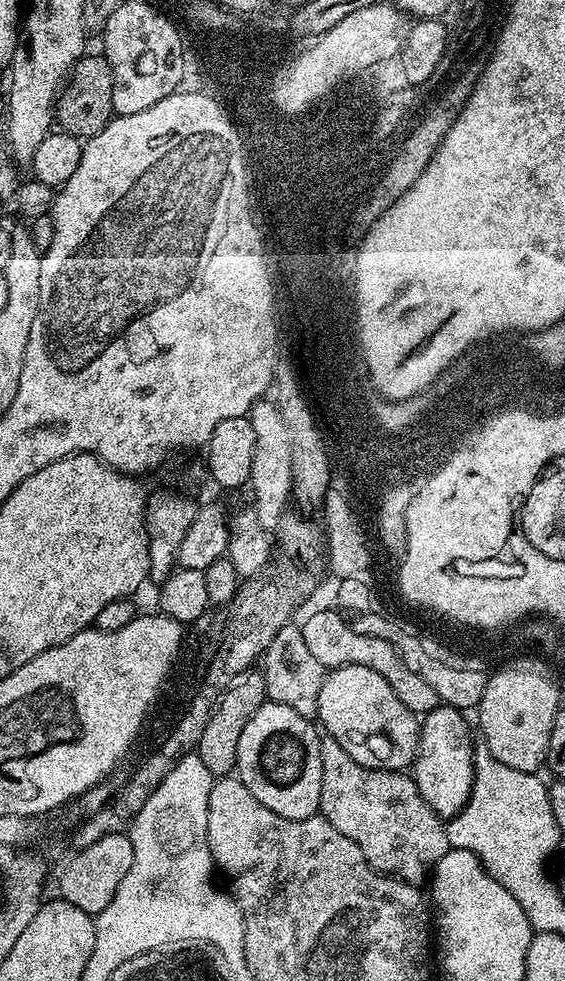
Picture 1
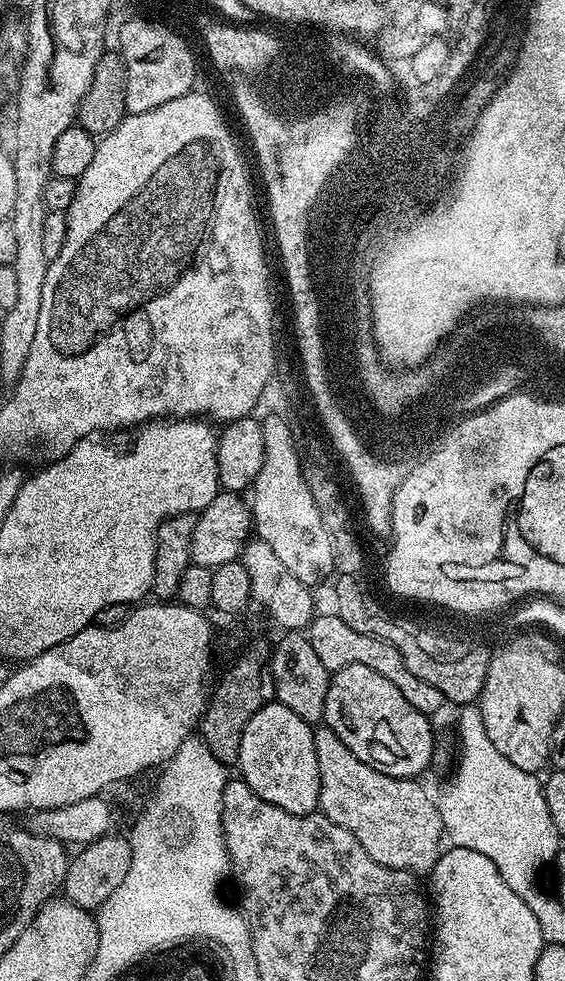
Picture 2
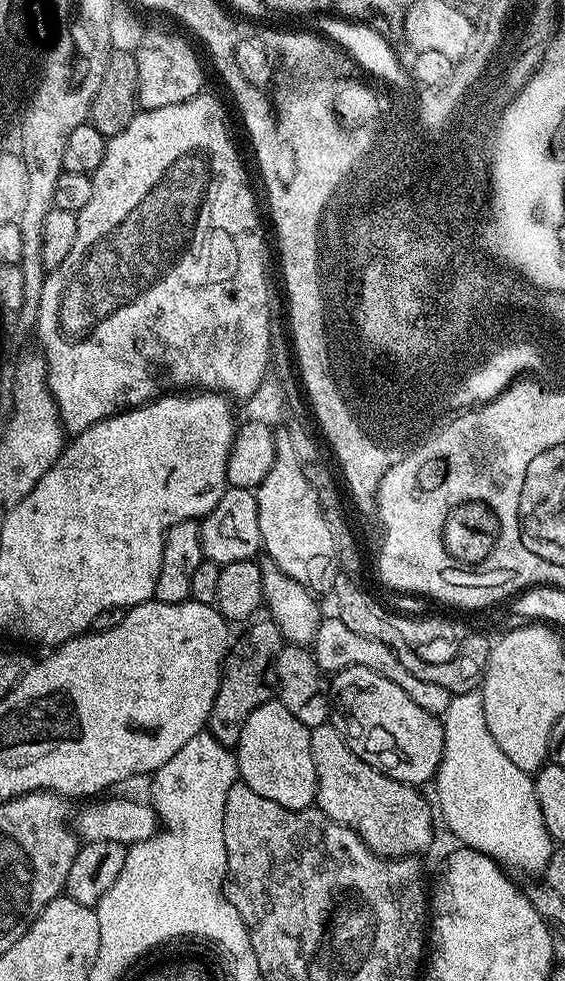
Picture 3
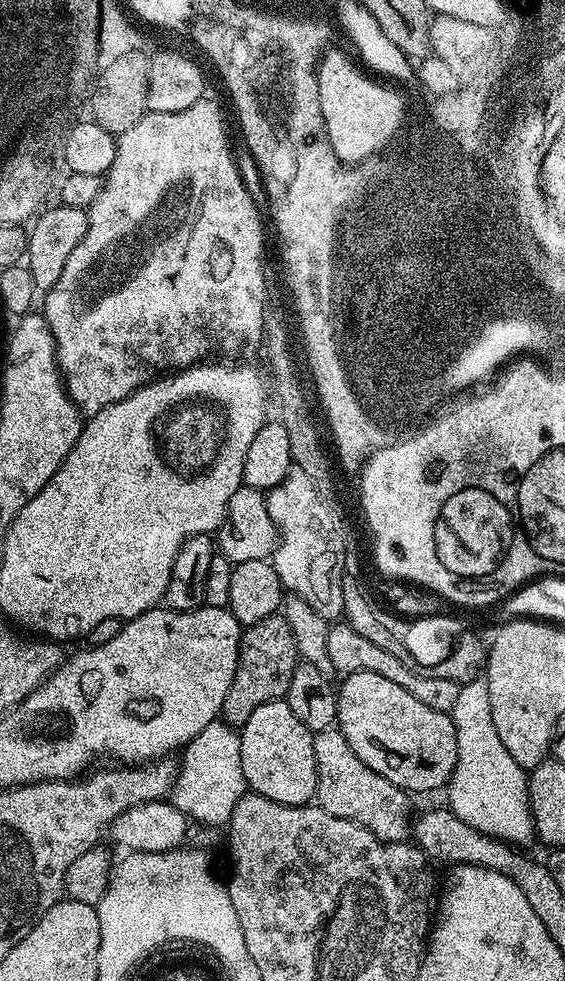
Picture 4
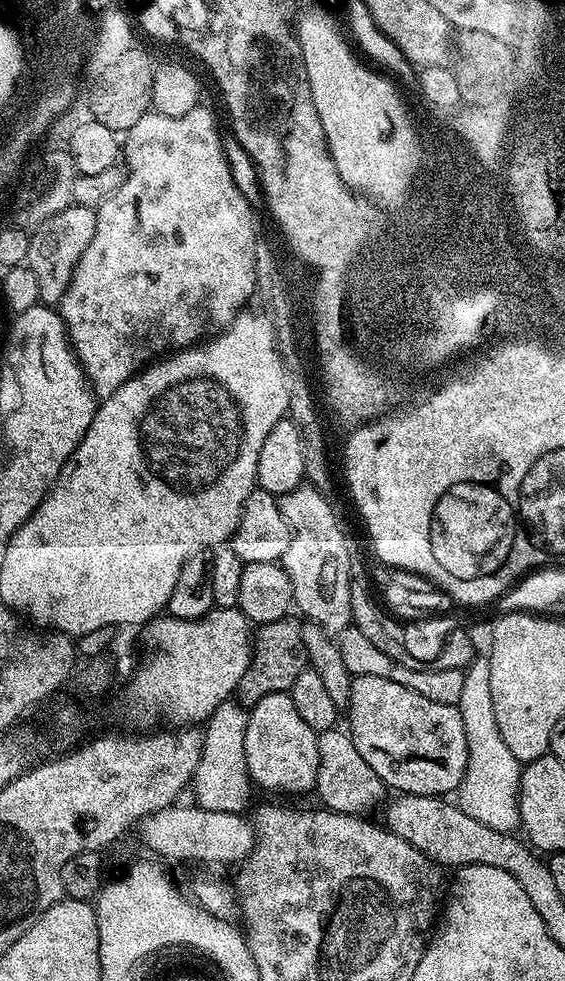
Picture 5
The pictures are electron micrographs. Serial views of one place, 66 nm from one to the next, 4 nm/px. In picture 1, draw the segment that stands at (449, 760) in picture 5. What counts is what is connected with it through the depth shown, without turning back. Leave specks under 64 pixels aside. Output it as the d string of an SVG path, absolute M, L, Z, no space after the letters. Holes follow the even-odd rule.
M367 666L331 669L318 693L316 716L322 728L324 723L323 731L333 736L338 746L362 766L402 772L415 765L416 751L420 748L421 721L416 713L402 706L398 694L390 690L390 682Z

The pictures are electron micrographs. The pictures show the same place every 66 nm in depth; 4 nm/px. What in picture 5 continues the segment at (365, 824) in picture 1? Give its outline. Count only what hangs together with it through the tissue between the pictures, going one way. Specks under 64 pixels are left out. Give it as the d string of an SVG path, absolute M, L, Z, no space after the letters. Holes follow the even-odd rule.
M339 727L331 728L330 730L319 733L316 741L318 742L318 774L316 775L314 792L315 795L320 795L320 800L324 803L321 805L327 811L368 814L368 811L380 799L382 799L381 801L385 799L384 792L386 793L386 785L382 782L382 778L378 778L378 774L374 774L374 770L370 770L366 758L362 758L362 754L358 754L358 746L354 746L352 737L347 731L341 730Z

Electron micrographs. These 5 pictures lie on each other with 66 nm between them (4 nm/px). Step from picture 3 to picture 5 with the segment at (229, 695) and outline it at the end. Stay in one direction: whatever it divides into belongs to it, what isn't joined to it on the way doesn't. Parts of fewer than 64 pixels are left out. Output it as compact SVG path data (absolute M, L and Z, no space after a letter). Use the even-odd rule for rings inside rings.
M292 614L283 616L278 622L261 624L255 629L250 666L246 666L246 674L242 674L238 689L239 699L245 705L256 704L266 698L266 694L291 693L294 678L298 678L298 674L302 674L309 667L304 629L305 625Z

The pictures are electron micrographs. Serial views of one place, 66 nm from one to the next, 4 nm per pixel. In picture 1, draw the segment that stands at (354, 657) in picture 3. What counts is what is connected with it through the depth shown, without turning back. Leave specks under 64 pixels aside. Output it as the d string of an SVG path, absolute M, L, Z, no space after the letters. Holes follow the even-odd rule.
M329 608L312 612L302 620L302 638L306 638L307 648L314 653L314 658L318 658L318 662L322 662L326 670L342 666L367 666L377 674L382 674L382 678L390 682L390 690L398 694L402 706L406 706L406 710L416 713L420 718L441 707L438 694L434 694L432 687L419 674L408 669L406 662L402 662L398 650L394 650L390 642L382 642L382 638L370 638L370 634L358 634L358 630L354 630L340 617L339 611Z

